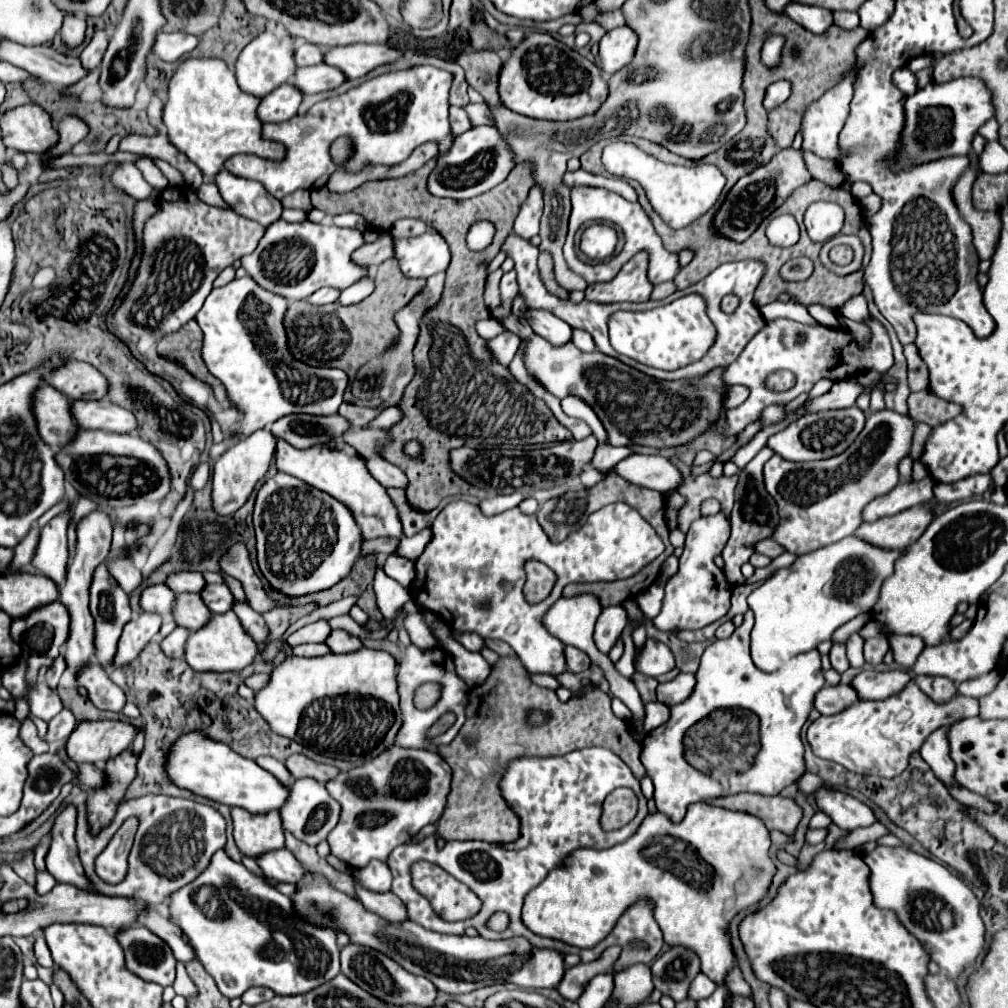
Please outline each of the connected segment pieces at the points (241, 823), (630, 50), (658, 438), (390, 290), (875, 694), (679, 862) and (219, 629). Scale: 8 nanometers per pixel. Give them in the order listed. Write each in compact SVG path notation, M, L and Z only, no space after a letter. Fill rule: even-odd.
M232 808L234 840L244 856L256 858L284 848L284 828L278 812L256 816L244 808Z
M630 26L610 30L600 42L600 64L606 74L616 74L628 66L636 54L638 34Z
M508 316L500 320L506 330L528 340L526 366L530 372L558 398L576 394L588 400L600 416L610 444L616 446L650 446L676 448L706 434L722 416L728 384L724 382L724 368L714 368L706 376L656 382L624 362L602 352L580 352L574 344L552 348L542 336L536 336L524 318Z
M390 258L378 266L376 290L356 306L312 306L310 302L292 302L284 316L284 330L288 336L288 350L296 360L310 366L330 366L344 372L358 372L370 358L384 354L396 344L400 328L394 322L394 314L402 310L416 294L426 286L426 280L406 278L398 266L398 260Z
M906 670L888 672L860 672L852 686L860 692L862 700L884 700L900 690L904 690L914 678Z
M698 802L688 806L686 818L680 824L674 824L664 814L656 812L646 816L636 836L628 838L622 844L616 844L608 850L576 850L566 860L564 868L556 868L552 876L548 876L540 886L528 892L524 900L522 920L536 934L556 938L578 948L592 948L610 932L610 928L614 928L624 908L628 908L628 898L650 896L656 904L654 916L664 932L664 942L670 946L682 944L686 948L692 948L700 956L700 970L712 982L724 984L726 976L738 966L728 936L728 924L736 914L758 904L768 896L768 888L776 874L776 864L770 858L770 844L770 832L764 826L764 822L756 816L748 816L748 812L736 812ZM686 842L698 852L704 864L714 866L714 874L710 880L706 880L706 870L702 872L694 862L686 862ZM740 864L746 864L746 872L740 872Z
M232 612L212 616L212 620L200 628L198 632L190 634L186 644L186 662L198 672L238 672L250 666L258 656L256 640L244 630L238 616Z

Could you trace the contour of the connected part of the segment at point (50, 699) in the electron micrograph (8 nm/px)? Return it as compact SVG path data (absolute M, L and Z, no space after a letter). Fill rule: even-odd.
M38 682L36 688L30 692L30 712L40 720L50 722L60 710L62 710L62 702L58 694L50 690L44 682Z

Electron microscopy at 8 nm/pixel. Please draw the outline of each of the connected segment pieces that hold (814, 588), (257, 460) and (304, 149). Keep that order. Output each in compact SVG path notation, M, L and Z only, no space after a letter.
M848 536L824 550L798 556L790 568L776 570L748 596L748 606L756 616L750 646L754 664L764 672L774 672L790 658L830 640L832 632L854 616L870 612L882 582L894 572L894 560L900 554L872 548L856 536Z
M262 428L246 436L244 440L238 440L232 448L228 448L214 464L212 468L212 500L216 506L216 512L220 514L232 514L236 512L254 490L256 482L264 478L272 464L272 456L276 450L276 436L272 436L270 430Z
M416 66L404 72L390 72L366 80L340 96L332 96L314 104L304 116L294 116L288 122L264 124L264 138L286 144L288 152L282 162L268 162L258 156L232 156L224 168L234 176L256 180L278 200L298 188L314 190L326 186L338 164L330 156L330 146L336 138L346 136L352 142L352 156L342 164L350 174L366 166L396 166L404 162L420 144L436 142L438 156L450 152L454 134L450 128L450 86L452 74L434 66Z

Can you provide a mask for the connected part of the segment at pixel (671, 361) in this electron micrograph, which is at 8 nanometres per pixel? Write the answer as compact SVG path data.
M688 294L666 306L658 306L646 312L616 312L610 316L608 328L610 344L616 352L662 370L676 370L700 360L716 338L716 330L706 316L704 300L696 294Z

